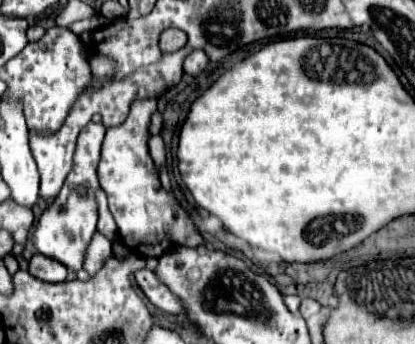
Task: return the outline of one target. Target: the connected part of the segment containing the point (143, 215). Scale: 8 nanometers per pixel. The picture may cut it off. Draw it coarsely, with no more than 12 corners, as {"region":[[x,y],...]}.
{"region":[[156,98],[106,130],[98,180],[122,242],[160,258],[204,238],[148,154]]}

